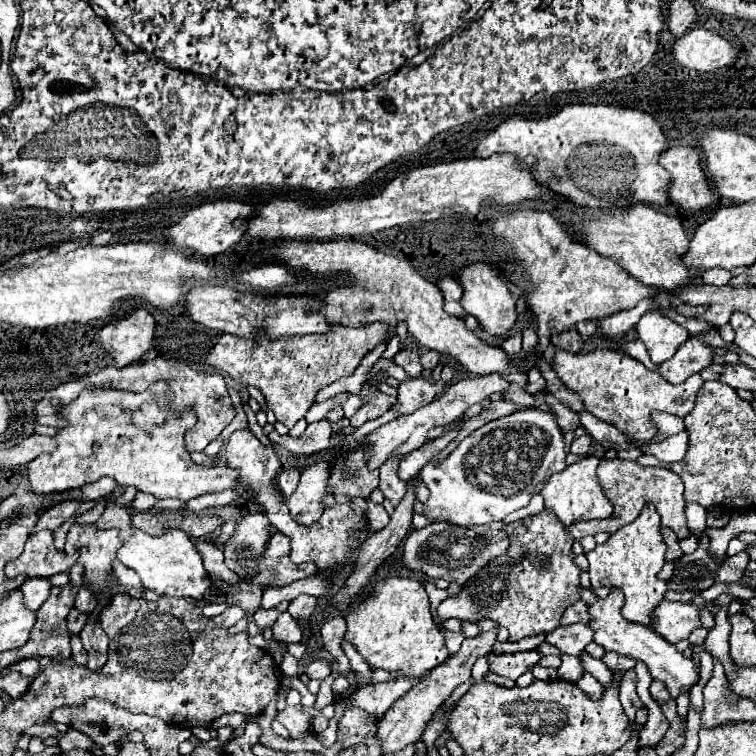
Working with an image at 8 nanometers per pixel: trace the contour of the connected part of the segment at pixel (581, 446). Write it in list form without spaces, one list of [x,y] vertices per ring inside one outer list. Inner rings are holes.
[[[584,434],[584,436],[576,438],[576,440],[570,444],[570,452],[576,454],[576,456],[584,456],[584,454],[588,454],[590,444],[592,444],[592,438],[590,438],[588,434]]]

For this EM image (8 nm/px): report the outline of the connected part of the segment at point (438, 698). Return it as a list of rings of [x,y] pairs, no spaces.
[[[488,630],[488,632],[480,632],[474,638],[466,638],[462,642],[462,648],[456,654],[452,654],[446,662],[436,666],[418,686],[410,688],[402,698],[398,698],[388,708],[384,718],[378,722],[378,730],[376,730],[376,740],[380,740],[382,754],[396,754],[402,748],[406,748],[408,744],[414,744],[416,740],[422,738],[426,722],[434,716],[434,712],[440,708],[440,704],[446,702],[446,698],[452,694],[452,690],[456,686],[470,680],[470,670],[472,670],[474,662],[492,650],[492,646],[496,642],[496,634],[498,634],[498,630]]]

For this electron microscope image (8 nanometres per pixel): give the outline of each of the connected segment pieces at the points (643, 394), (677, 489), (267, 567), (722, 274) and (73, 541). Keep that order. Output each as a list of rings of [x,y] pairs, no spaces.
[[[556,346],[552,368],[558,374],[558,378],[564,382],[564,386],[582,398],[584,408],[590,414],[594,414],[596,418],[608,424],[614,424],[628,438],[634,438],[634,440],[654,438],[656,428],[650,422],[652,410],[662,410],[676,416],[688,414],[694,408],[694,398],[700,386],[704,384],[698,372],[692,374],[682,384],[670,384],[658,372],[646,370],[642,362],[630,356],[624,356],[616,350],[594,350],[588,354],[570,354]]]
[[[602,458],[596,474],[598,474],[598,482],[600,482],[606,498],[614,506],[614,512],[612,512],[610,518],[592,519],[570,525],[568,532],[572,534],[574,540],[582,540],[584,536],[588,536],[588,534],[594,536],[598,532],[614,534],[618,528],[630,524],[638,516],[644,502],[652,502],[656,506],[656,510],[658,510],[658,514],[662,518],[662,526],[672,528],[678,538],[690,536],[690,532],[686,528],[686,514],[684,514],[684,506],[686,506],[684,484],[682,484],[680,476],[674,474],[670,468],[666,468],[666,466],[640,466],[640,464],[630,462],[630,460]]]
[[[272,532],[256,566],[256,572],[256,582],[260,586],[286,586],[294,580],[312,576],[316,572],[316,566],[294,564],[290,560],[290,538],[280,532]]]
[[[712,268],[712,270],[708,270],[708,272],[702,276],[702,282],[704,282],[704,284],[712,284],[712,286],[726,286],[730,276],[732,276],[732,274],[730,274],[728,270]]]
[[[72,524],[66,536],[66,552],[74,554],[76,550],[80,552],[78,562],[84,564],[84,578],[86,584],[94,586],[96,594],[100,594],[98,588],[110,588],[116,586],[116,578],[112,578],[112,558],[116,558],[116,550],[120,548],[120,538],[118,530],[100,530],[96,524]]]

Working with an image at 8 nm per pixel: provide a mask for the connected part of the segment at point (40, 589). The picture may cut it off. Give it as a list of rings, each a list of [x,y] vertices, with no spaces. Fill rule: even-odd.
[[[26,578],[20,586],[20,592],[24,594],[24,606],[30,610],[38,610],[42,602],[48,598],[52,584],[48,578]]]

